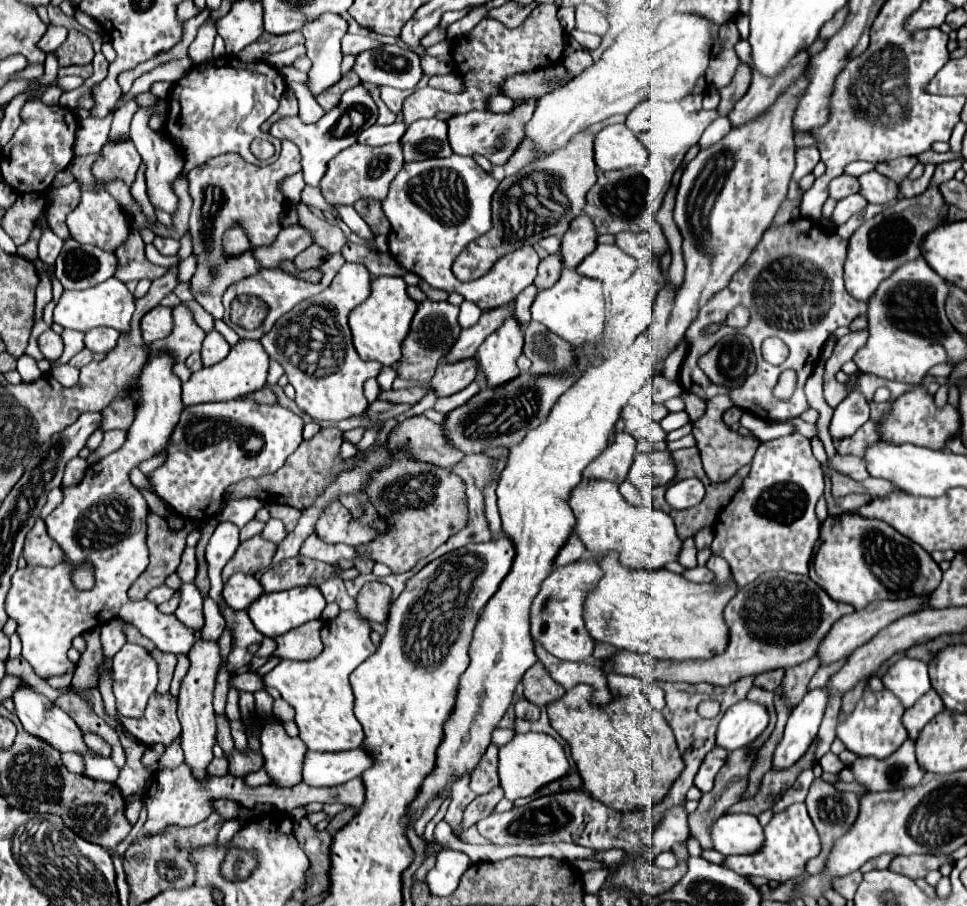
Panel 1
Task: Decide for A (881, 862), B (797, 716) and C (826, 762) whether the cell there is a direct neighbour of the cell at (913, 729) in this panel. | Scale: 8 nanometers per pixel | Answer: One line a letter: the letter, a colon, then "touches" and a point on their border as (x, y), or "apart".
A: apart
B: apart
C: apart

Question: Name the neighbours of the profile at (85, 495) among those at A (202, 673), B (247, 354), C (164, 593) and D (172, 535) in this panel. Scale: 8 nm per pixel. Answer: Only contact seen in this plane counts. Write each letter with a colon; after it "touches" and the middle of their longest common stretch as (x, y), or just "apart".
A: touches (193, 645)
B: touches (181, 395)
C: touches (151, 601)
D: touches (147, 564)

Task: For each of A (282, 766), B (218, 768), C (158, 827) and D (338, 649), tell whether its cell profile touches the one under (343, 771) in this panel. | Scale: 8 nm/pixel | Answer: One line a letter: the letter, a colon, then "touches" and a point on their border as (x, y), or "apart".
A: touches (302, 766)
B: apart
C: touches (330, 786)
D: touches (335, 751)

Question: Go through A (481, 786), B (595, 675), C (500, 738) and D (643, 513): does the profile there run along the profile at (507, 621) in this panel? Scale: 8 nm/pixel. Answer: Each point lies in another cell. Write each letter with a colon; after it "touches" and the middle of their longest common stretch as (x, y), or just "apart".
A: touches (481, 759)
B: touches (536, 652)
C: touches (492, 734)
D: touches (571, 508)

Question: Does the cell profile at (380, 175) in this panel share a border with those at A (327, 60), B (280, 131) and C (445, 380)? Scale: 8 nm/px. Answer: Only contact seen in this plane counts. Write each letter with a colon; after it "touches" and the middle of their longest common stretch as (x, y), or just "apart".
A: apart
B: touches (330, 159)
C: apart

